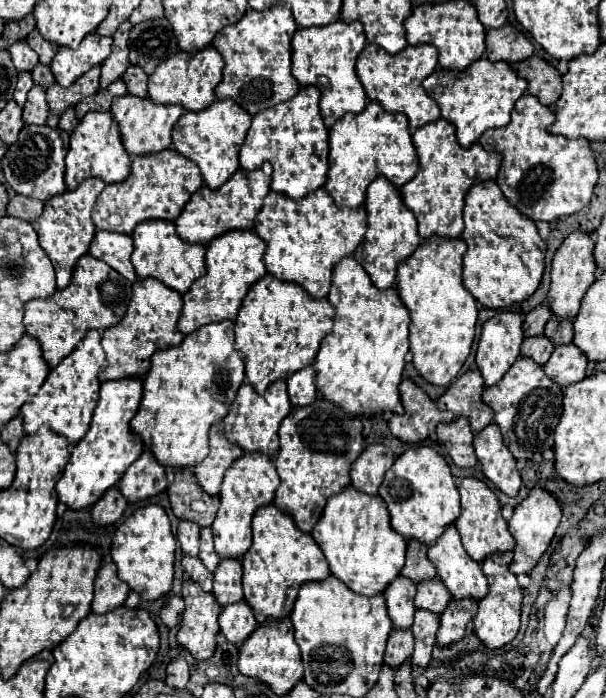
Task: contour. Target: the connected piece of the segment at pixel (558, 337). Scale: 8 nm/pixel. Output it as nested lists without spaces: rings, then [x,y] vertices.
[[[551,317],[549,323],[545,325],[545,335],[553,343],[553,347],[567,345],[573,341],[573,321]]]

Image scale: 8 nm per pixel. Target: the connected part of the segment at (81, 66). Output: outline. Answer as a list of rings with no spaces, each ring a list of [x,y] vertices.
[[[91,33],[81,41],[79,49],[59,47],[51,63],[55,81],[61,87],[73,85],[83,73],[87,73],[91,67],[103,63],[109,57],[111,43],[113,43],[111,37],[97,37],[95,33]]]

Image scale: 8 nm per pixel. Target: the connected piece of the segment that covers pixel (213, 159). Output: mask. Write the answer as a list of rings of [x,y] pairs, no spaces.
[[[231,99],[215,101],[203,111],[187,111],[173,129],[173,149],[197,163],[209,189],[219,189],[239,169],[239,149],[251,127],[251,115]]]

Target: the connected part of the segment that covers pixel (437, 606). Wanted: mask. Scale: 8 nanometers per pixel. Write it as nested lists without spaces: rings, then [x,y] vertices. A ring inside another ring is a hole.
[[[437,577],[417,585],[417,595],[415,595],[417,609],[427,609],[431,613],[441,615],[445,611],[445,607],[449,605],[449,601],[451,601],[451,593],[447,591],[445,585],[441,585],[437,581]]]

